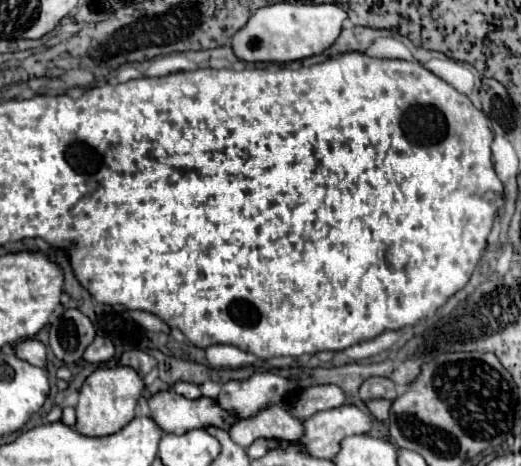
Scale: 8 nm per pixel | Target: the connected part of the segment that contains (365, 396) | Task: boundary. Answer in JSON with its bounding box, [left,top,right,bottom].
[359,378,397,402]

